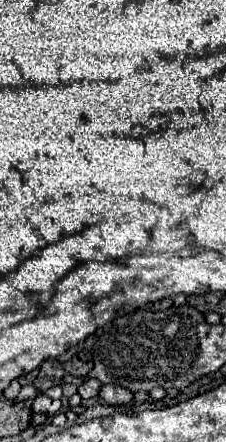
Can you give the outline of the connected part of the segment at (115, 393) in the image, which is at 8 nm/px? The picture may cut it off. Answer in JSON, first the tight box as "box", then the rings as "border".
{"box":[99,386,133,404],"border":[[[103,386],[101,392],[99,392],[99,398],[107,404],[129,404],[133,400],[133,394],[127,390],[127,388],[121,388],[121,386]]]}

